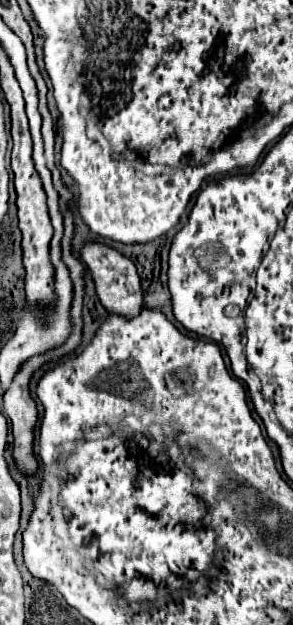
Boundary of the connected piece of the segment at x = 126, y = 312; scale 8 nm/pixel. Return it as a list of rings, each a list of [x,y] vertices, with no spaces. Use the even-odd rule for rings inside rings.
[[[84,243],[80,249],[80,259],[86,263],[86,267],[92,275],[94,287],[96,287],[96,295],[108,313],[118,313],[118,315],[130,317],[130,315],[138,315],[138,311],[142,311],[140,277],[136,273],[134,263],[128,257],[124,257],[122,253],[118,253],[116,249],[104,245],[104,243]]]

